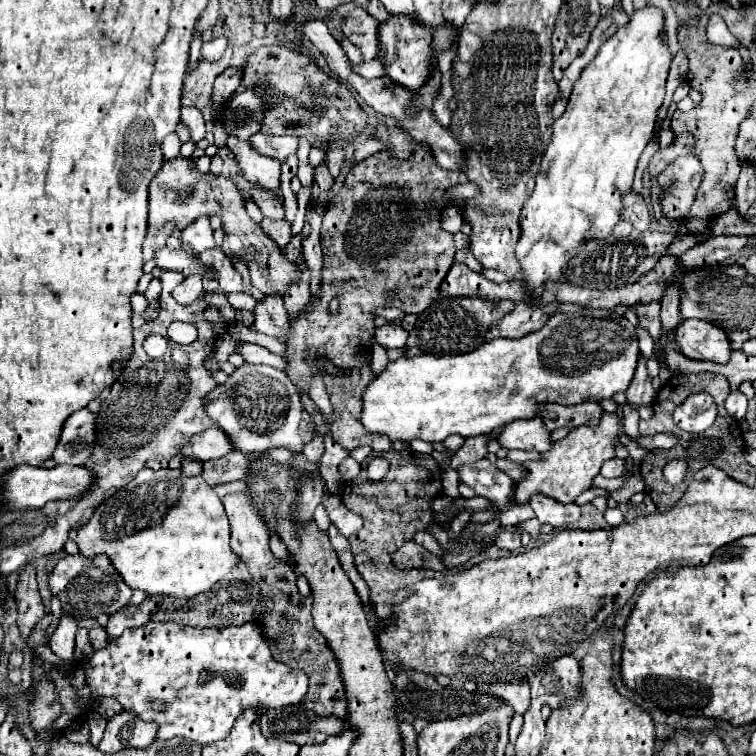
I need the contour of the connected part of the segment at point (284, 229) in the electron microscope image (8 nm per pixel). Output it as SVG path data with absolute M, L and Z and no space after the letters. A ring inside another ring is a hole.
M264 218L260 226L264 226L264 232L266 232L270 238L274 238L274 242L276 242L280 248L284 248L284 246L292 240L292 226L290 226L290 222L286 222L286 220Z

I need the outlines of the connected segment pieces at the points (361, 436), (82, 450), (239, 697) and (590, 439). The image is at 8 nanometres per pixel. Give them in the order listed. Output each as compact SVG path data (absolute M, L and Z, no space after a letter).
M364 362L364 366L358 366L356 370L352 370L350 378L346 378L346 380L326 376L324 384L326 384L326 390L330 394L330 402L334 406L334 416L332 416L330 430L334 432L334 440L340 442L340 446L346 448L346 450L362 446L362 444L368 444L374 450L390 450L392 448L392 444L386 436L372 436L370 432L364 432L364 426L360 424L360 396L362 396L362 390L368 386L368 382L372 378L374 378L374 374L370 372L368 362Z
M86 408L74 412L62 428L60 442L54 450L52 460L56 464L84 464L94 444L94 414Z
M150 622L150 624L146 624L144 628L126 630L120 638L109 635L108 645L104 649L95 649L94 656L92 656L90 660L84 660L84 662L82 662L82 672L84 672L84 680L82 680L80 686L78 686L78 672L74 672L72 678L70 678L70 676L62 676L62 672L58 672L58 670L52 670L52 672L50 672L50 678L54 680L54 684L56 684L56 688L58 688L58 700L60 700L62 708L64 708L64 712L62 712L62 716L56 720L54 728L64 730L64 728L68 728L72 722L80 720L82 710L76 706L78 702L88 702L88 704L90 704L92 700L96 700L96 698L100 698L100 696L114 696L114 698L124 706L124 710L134 712L140 720L152 720L152 722L156 722L156 724L160 726L156 738L166 740L166 738L182 736L182 738L194 740L194 742L198 742L198 744L202 744L202 746L206 746L206 744L210 744L210 742L216 742L216 740L222 740L224 736L228 736L228 732L230 732L230 728L232 728L236 716L238 716L242 710L246 710L246 708L266 708L266 710L270 710L270 708L284 708L284 706L300 704L300 702L304 700L306 692L308 692L308 676L306 676L304 672L294 670L294 668L288 668L284 662L278 662L278 660L272 658L272 652L270 652L270 648L268 648L268 642L262 638L262 634L260 634L256 622L248 622L248 624L244 624L244 626L228 626L228 628L192 628L192 626L182 626L182 624L176 624L176 622Z
M602 412L598 426L578 426L572 428L570 434L564 440L558 440L552 450L544 452L540 460L524 462L524 466L530 470L530 476L520 480L516 484L516 502L528 504L532 494L546 494L554 500L560 500L562 504L574 502L576 496L590 488L592 478L600 474L600 468L604 462L616 458L616 444L620 444L620 432L622 424L618 420L616 412Z

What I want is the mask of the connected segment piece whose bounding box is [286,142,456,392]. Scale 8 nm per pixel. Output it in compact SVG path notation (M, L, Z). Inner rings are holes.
M414 142L412 154L406 160L398 160L390 154L390 150L382 150L366 160L358 162L346 176L342 190L330 200L328 210L322 222L322 296L318 300L310 300L302 316L290 318L292 336L286 340L288 346L288 376L294 380L298 390L308 392L310 378L318 372L314 358L326 356L340 368L352 368L352 364L360 362L360 352L370 348L370 334L374 330L374 310L384 306L396 306L406 314L418 314L426 310L432 300L438 296L440 280L448 274L448 268L454 262L454 236L442 228L442 212L452 204L446 198L446 192L454 184L450 182L450 174L442 170L432 150ZM388 294L394 294L392 300L386 300ZM332 298L340 300L340 308L336 314L330 314L328 304Z

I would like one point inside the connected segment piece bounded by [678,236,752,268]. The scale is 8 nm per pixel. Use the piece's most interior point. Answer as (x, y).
(713, 251)

